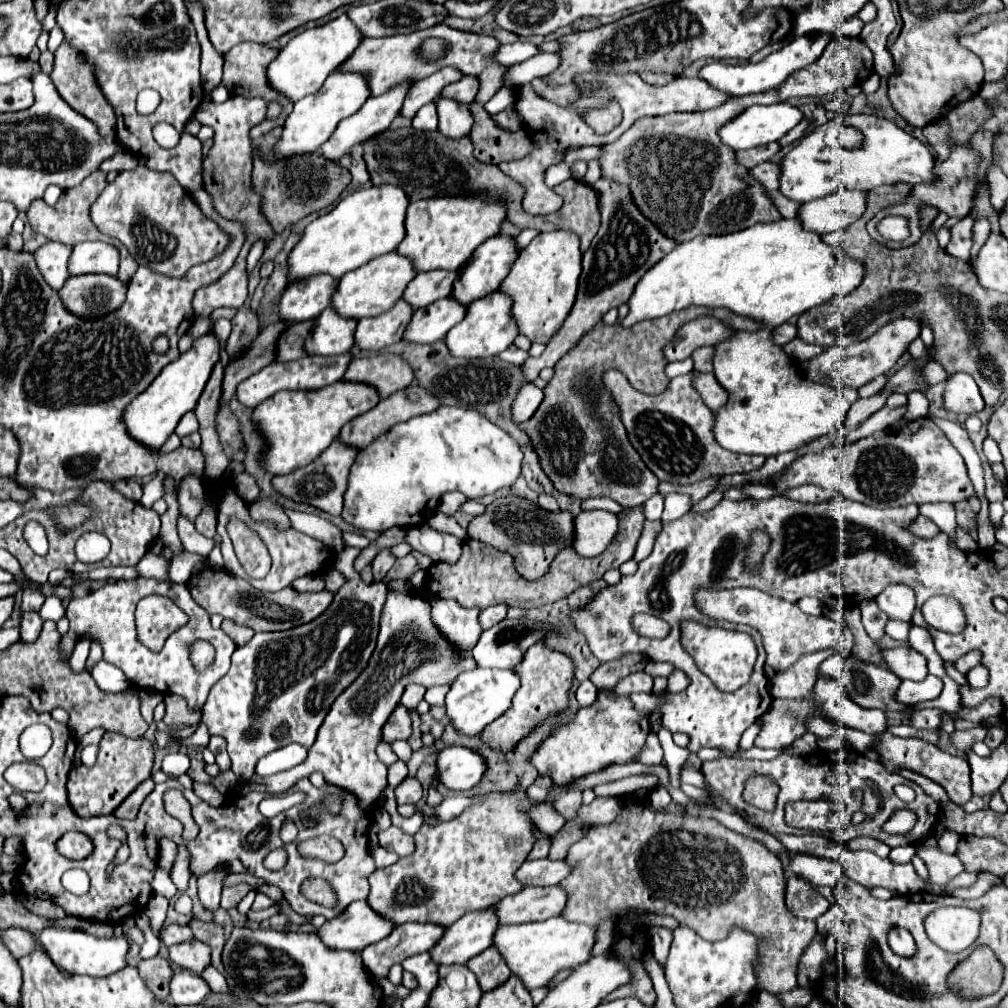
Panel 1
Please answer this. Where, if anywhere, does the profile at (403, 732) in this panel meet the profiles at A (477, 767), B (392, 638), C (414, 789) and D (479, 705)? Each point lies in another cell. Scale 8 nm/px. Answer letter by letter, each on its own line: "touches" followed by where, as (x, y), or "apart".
A: apart
B: touches (386, 722)
C: apart
D: apart

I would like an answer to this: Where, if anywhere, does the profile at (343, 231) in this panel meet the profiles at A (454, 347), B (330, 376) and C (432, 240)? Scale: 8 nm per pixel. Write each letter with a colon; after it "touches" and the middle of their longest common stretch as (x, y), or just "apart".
A: apart
B: apart
C: touches (404, 227)

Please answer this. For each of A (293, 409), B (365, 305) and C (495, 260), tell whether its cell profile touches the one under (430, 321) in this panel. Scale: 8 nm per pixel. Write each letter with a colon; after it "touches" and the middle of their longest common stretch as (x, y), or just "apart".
A: apart
B: apart
C: touches (457, 302)

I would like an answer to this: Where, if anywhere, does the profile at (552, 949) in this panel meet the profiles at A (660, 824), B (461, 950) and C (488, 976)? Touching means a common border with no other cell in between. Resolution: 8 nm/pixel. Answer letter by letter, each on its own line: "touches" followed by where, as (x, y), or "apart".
A: touches (577, 922)
B: touches (491, 936)
C: touches (503, 959)

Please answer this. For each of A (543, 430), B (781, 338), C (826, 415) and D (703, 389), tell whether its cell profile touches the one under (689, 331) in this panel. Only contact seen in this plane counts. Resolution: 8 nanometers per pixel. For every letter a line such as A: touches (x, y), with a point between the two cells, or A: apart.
A: touches (675, 334)
B: apart
C: touches (723, 339)
D: apart

